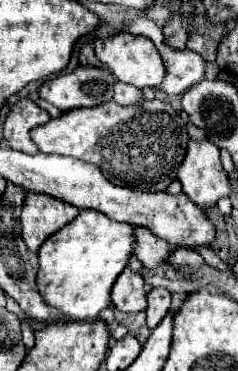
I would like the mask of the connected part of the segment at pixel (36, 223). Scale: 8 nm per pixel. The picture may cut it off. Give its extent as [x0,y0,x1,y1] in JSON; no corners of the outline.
[21,193,79,253]

